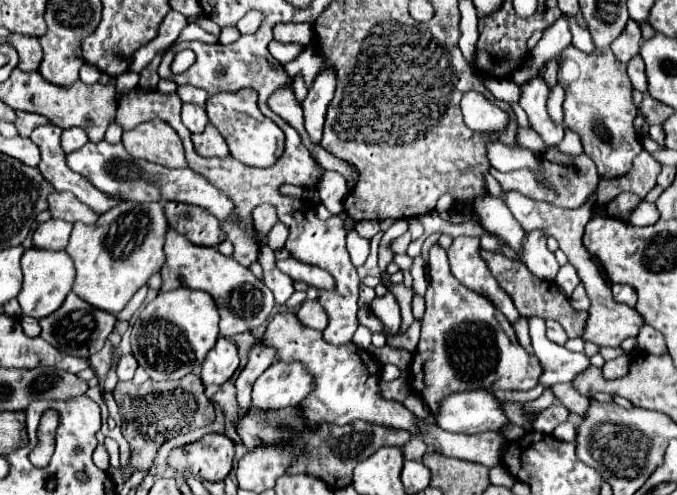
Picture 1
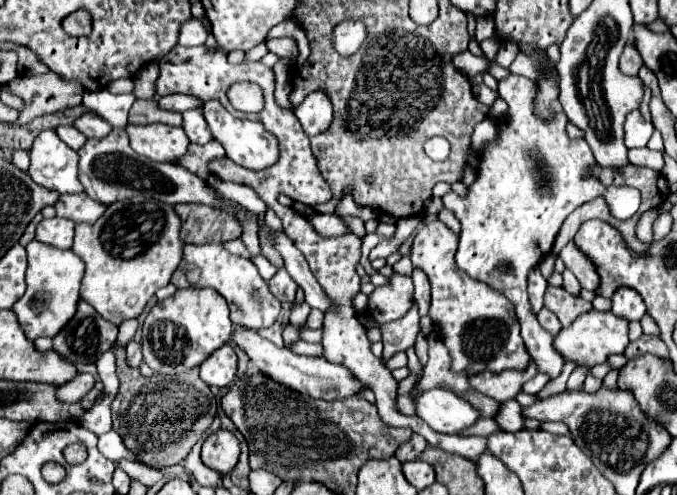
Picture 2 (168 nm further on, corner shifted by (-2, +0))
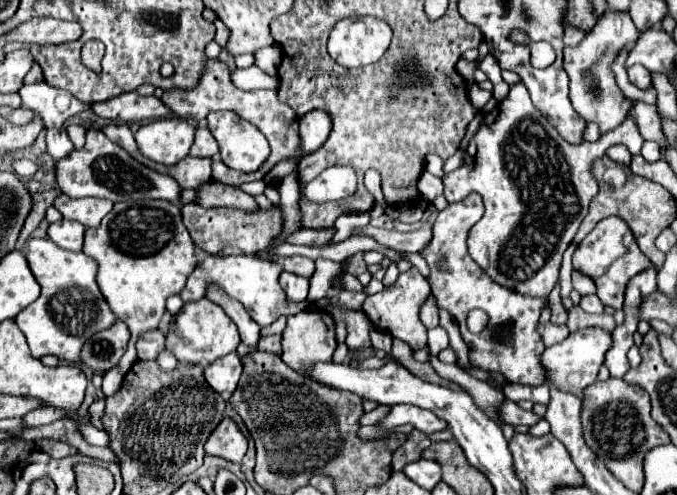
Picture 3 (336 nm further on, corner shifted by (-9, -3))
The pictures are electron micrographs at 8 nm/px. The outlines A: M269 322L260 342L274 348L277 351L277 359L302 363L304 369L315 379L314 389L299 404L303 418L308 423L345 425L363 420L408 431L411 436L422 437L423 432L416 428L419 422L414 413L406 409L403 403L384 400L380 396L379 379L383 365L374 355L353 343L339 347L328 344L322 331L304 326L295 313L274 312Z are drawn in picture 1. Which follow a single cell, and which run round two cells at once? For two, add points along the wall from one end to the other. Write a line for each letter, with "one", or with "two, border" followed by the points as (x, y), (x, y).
A: one

